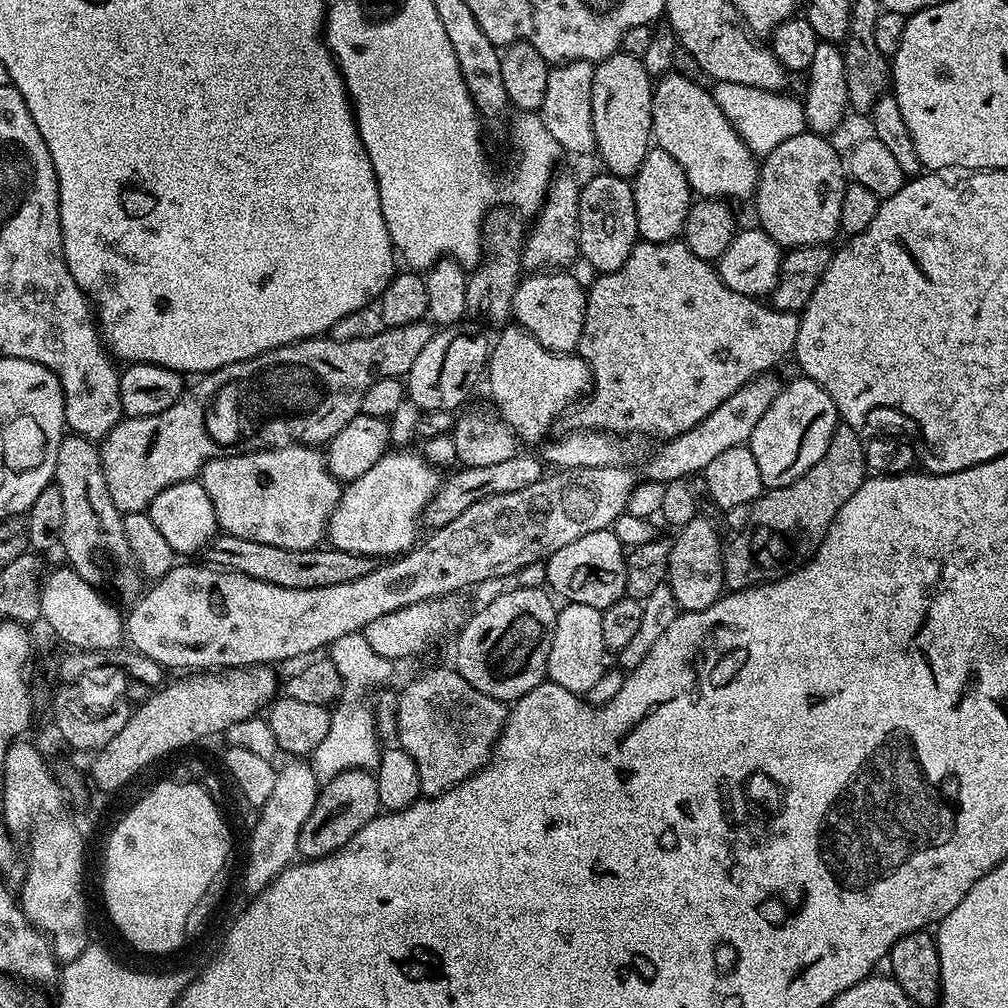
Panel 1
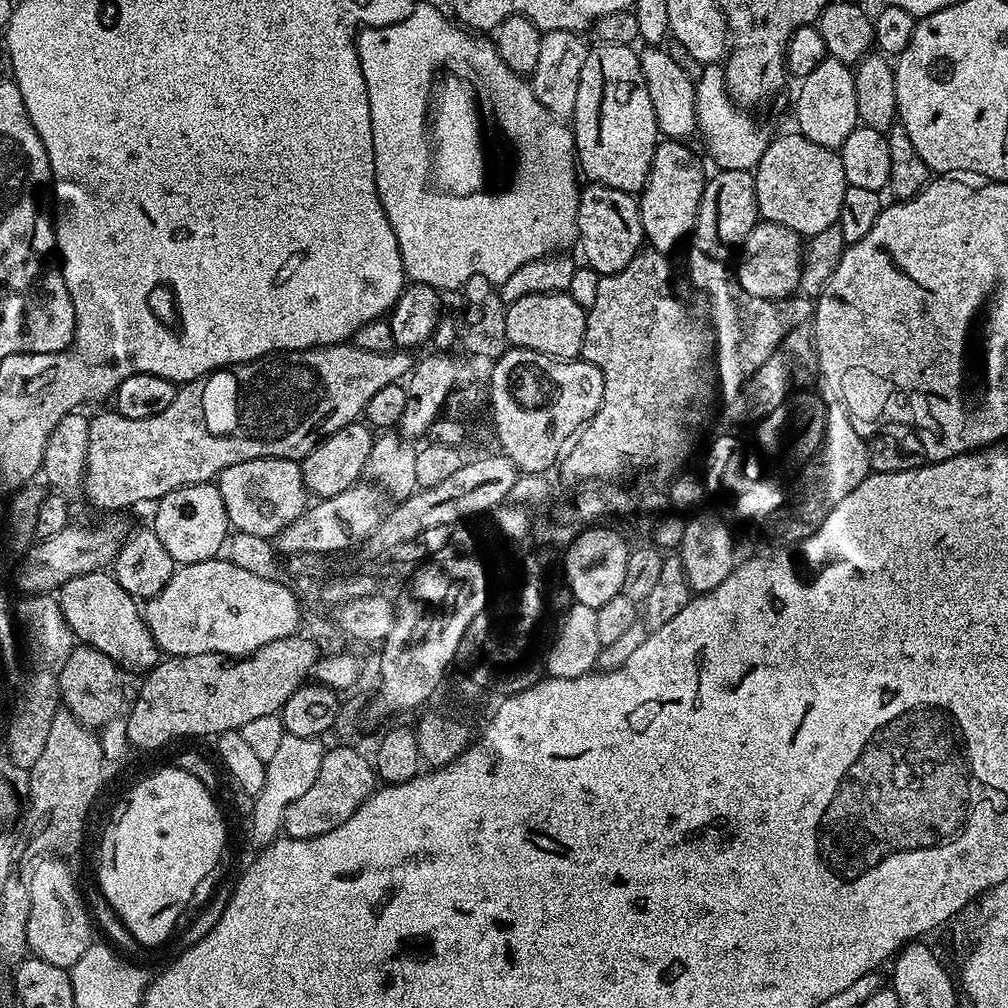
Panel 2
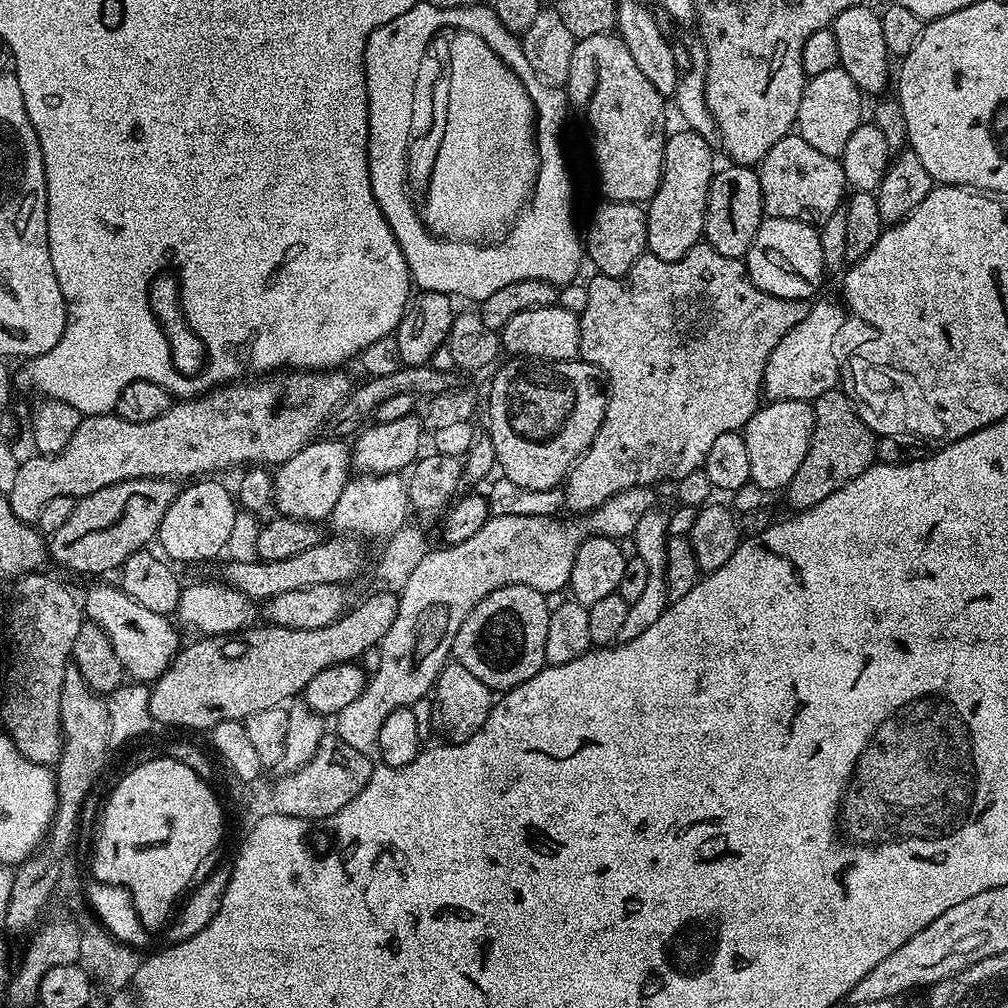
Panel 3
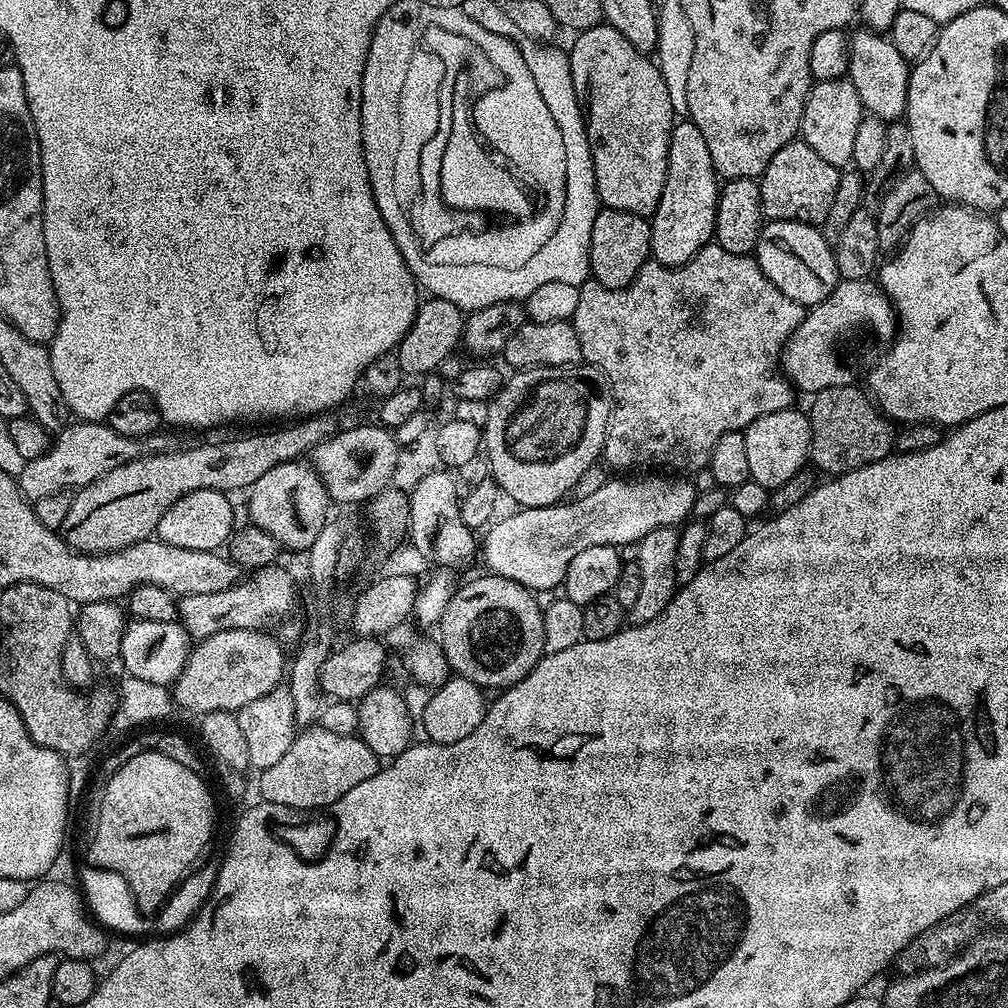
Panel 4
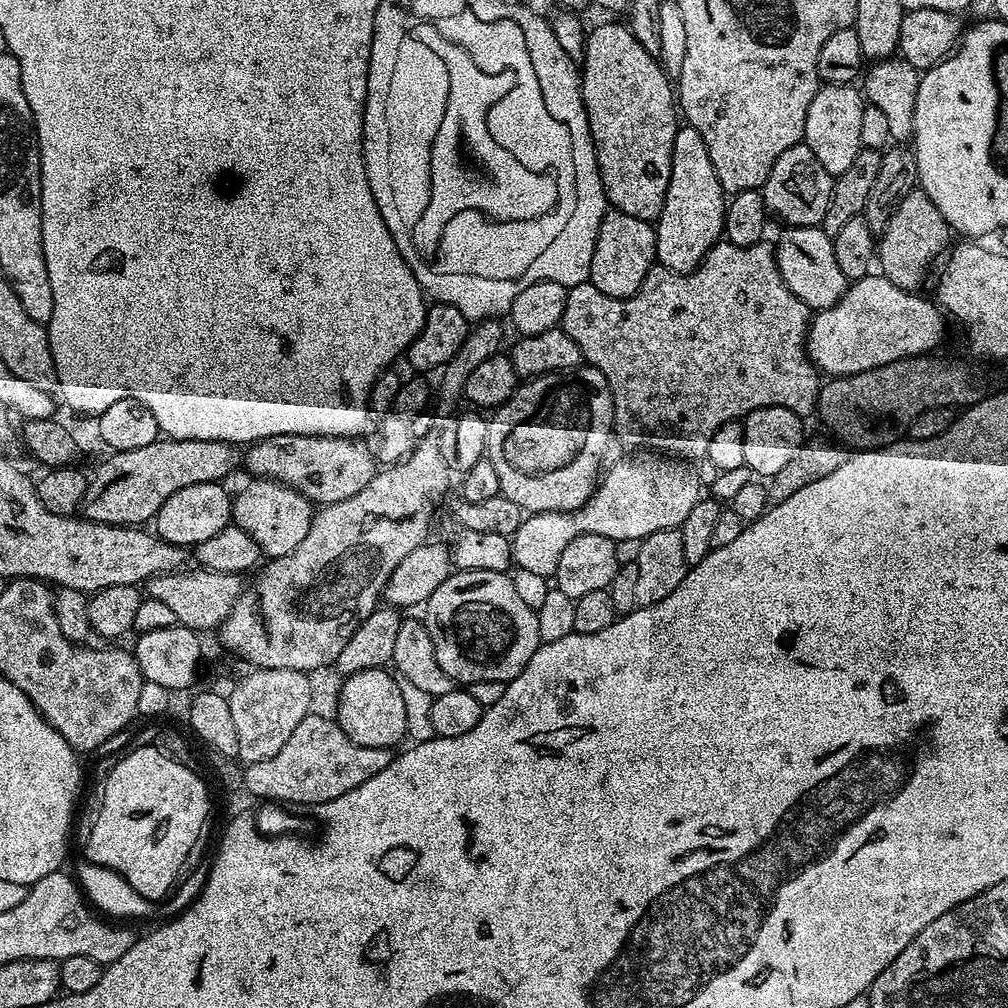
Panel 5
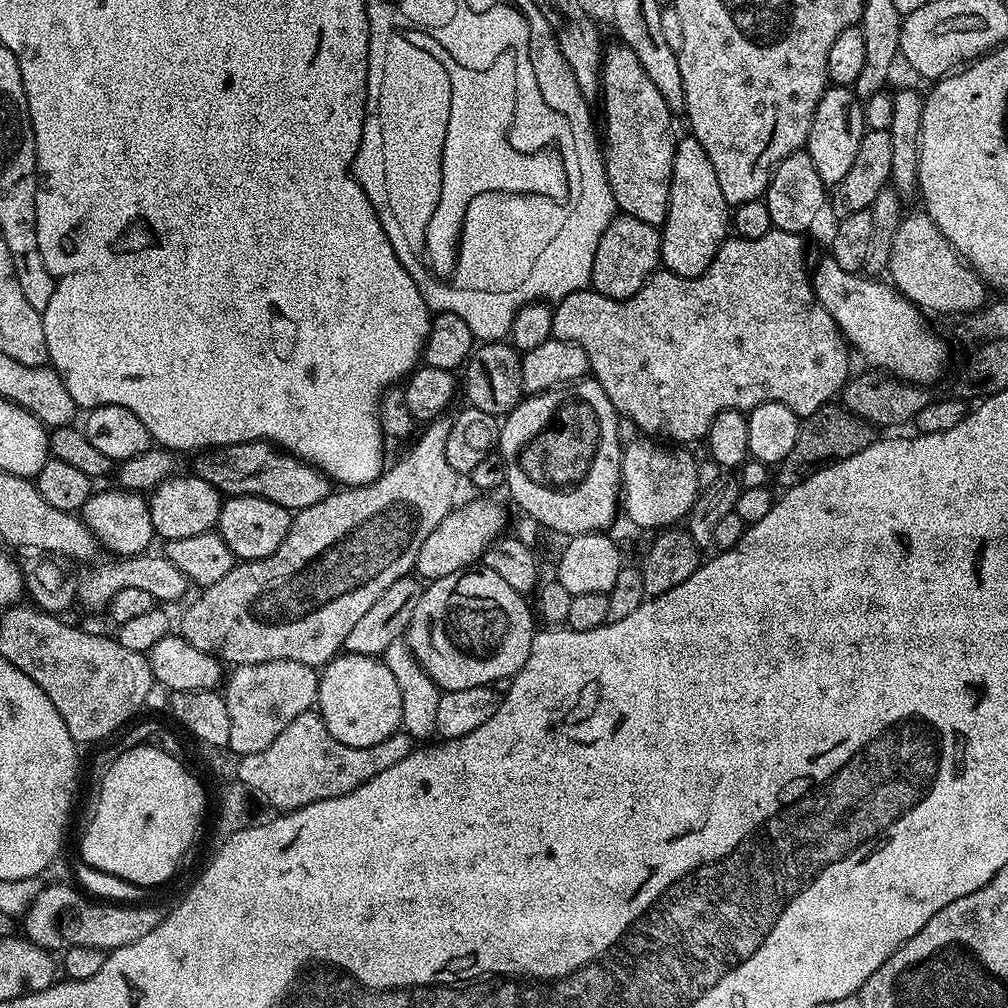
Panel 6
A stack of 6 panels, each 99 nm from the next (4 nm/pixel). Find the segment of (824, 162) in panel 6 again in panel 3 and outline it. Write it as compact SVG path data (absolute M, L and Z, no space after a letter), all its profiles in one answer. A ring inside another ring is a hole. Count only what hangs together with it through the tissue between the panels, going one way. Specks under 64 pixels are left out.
M843 66L811 77L804 85L802 106L798 106L798 134L803 140L810 142L814 150L839 158L842 150L846 150L850 134L854 134L854 130L862 122L860 99L860 87L854 82L854 78L850 78L850 74L846 74Z

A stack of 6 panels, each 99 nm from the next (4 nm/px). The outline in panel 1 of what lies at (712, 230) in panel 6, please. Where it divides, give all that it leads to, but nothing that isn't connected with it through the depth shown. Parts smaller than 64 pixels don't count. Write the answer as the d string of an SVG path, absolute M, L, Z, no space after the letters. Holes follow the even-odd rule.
M649 147L642 166L636 171L632 184L634 210L638 214L639 239L661 244L677 239L684 231L684 223L694 203L692 187L686 182L686 174L666 150Z

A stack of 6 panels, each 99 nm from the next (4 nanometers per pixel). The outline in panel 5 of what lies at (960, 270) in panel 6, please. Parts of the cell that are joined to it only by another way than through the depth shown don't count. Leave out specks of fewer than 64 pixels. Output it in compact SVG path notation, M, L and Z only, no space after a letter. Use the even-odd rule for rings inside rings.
M913 190L906 193L890 214L884 232L878 236L875 259L878 261L879 275L890 278L890 282L899 288L919 289L919 284L928 276L932 260L939 261L949 247L948 236L950 229L942 214L938 214L938 206L934 206L924 192Z

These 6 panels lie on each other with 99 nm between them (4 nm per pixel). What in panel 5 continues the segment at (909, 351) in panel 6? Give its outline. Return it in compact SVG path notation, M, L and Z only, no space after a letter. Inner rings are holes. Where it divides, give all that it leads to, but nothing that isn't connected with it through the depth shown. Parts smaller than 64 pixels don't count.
M823 227L783 229L780 241L775 241L774 251L776 265L786 282L788 289L797 296L809 310L819 310L834 306L837 299L844 295L844 289L850 281L838 270L838 262L834 258L832 237L824 233Z

